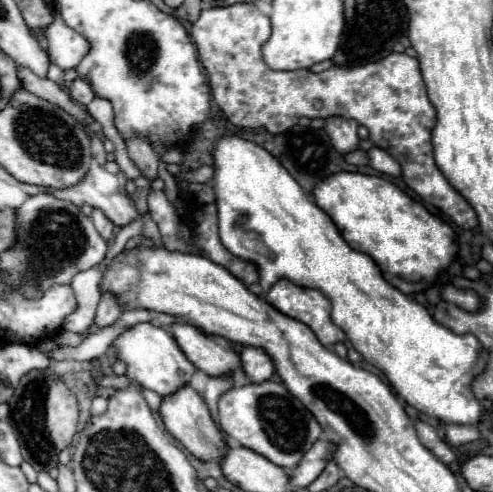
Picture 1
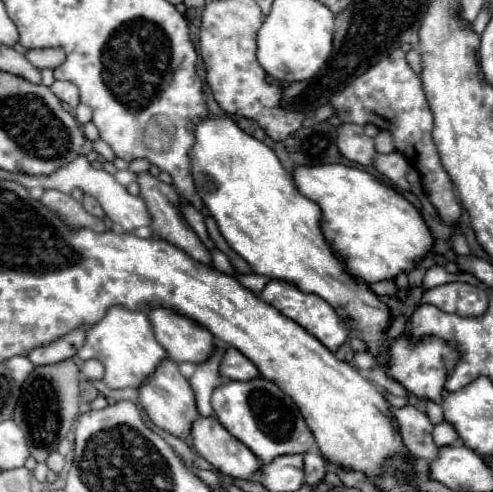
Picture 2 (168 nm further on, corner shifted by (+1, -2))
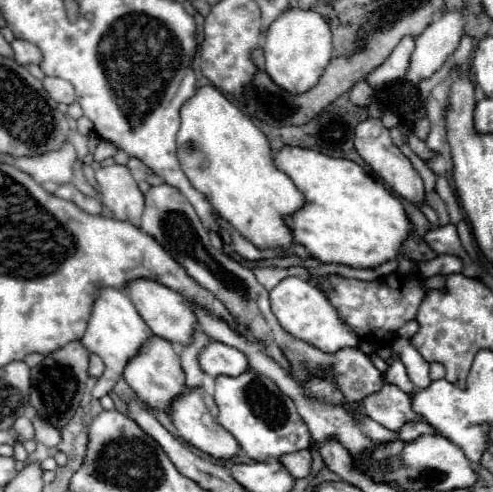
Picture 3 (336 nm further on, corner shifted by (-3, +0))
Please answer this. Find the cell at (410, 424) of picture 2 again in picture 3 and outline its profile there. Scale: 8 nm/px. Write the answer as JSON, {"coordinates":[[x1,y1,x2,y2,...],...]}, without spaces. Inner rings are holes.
{"coordinates":[[385,385,379,393,367,395,363,399,365,413,391,431,399,431,405,423,423,421,411,407,411,399,407,393,397,389,395,385]]}

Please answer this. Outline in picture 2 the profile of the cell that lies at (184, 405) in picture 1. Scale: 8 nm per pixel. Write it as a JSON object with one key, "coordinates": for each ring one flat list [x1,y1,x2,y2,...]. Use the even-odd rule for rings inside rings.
{"coordinates":[[163,359,157,365,155,373,151,377,147,377,145,383,141,383,139,405,143,407,143,411,149,415,149,419,157,427,161,427,181,439,189,437,189,421,193,421,193,417,199,417,197,407,193,405,193,389,189,389,189,381,179,373,179,365,171,359]]}

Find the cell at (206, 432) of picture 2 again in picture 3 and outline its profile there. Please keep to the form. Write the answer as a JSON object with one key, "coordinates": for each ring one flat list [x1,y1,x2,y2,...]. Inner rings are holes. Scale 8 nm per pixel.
{"coordinates":[[187,389,185,395,181,395,179,399,173,401,169,415,173,419,173,425,177,427,177,433,189,445,201,449,203,453,209,453,215,459,233,459,241,451,241,447,233,439,233,435,229,435,229,431,225,431,217,423,217,405,215,405,213,397,205,389]]}

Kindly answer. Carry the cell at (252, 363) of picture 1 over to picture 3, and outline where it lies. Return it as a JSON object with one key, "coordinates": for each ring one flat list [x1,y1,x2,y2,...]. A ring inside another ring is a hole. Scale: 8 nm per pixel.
{"coordinates":[[219,341,209,343,201,351,199,363,203,371,211,377,219,377,219,375,237,377,249,369,249,359,245,353,237,351,237,347,229,347]]}

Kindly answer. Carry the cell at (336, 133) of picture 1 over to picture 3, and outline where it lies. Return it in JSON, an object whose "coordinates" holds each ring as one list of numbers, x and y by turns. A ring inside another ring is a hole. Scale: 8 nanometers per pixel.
{"coordinates":[[365,119,355,127,355,151,361,155,361,159,377,173,383,177,383,181,387,185,393,187,393,191,401,197,405,197,407,201,419,203,423,201,425,193,423,193,423,181,421,177,415,173,415,169,411,167,411,161,399,151,399,147,393,145,391,137,389,137,389,129,381,123,381,119]]}

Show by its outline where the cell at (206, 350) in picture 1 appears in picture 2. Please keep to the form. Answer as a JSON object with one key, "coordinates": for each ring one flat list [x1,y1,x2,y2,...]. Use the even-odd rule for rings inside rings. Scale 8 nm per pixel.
{"coordinates":[[149,307,147,317,153,325,155,339,167,351,171,361,205,361,213,349,213,335,197,321,165,307]]}

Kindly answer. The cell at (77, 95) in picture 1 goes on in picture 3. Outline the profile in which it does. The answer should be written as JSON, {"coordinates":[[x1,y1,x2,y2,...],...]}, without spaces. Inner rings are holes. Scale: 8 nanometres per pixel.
{"coordinates":[[45,77,43,81,47,93,57,101,57,103,65,103,65,105,71,105,75,101,75,91,73,91,73,85,65,79,59,79,59,77]]}

